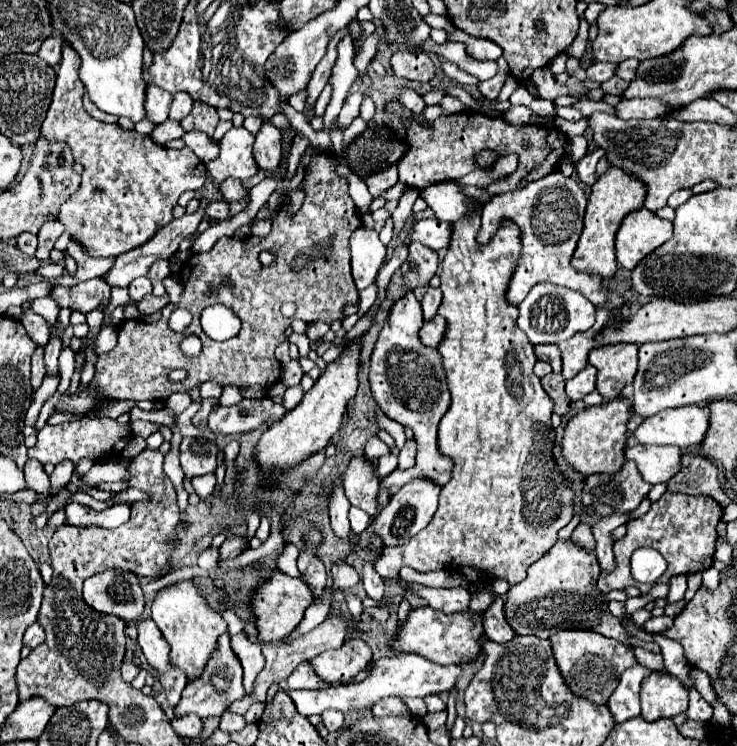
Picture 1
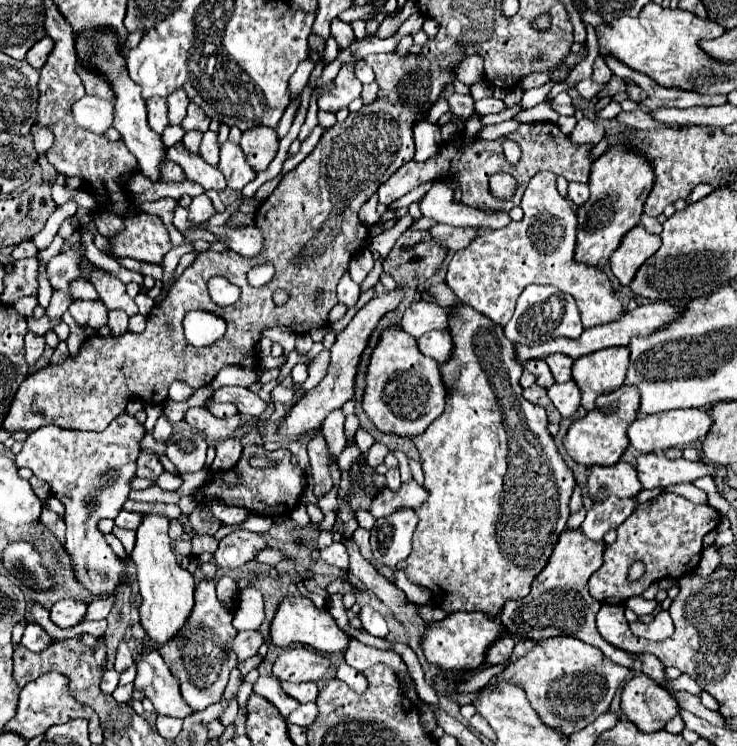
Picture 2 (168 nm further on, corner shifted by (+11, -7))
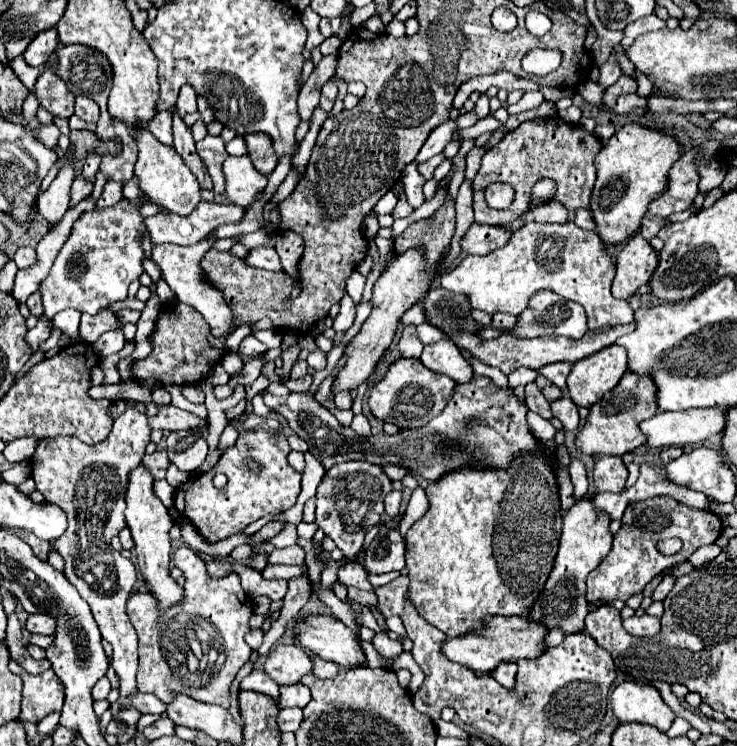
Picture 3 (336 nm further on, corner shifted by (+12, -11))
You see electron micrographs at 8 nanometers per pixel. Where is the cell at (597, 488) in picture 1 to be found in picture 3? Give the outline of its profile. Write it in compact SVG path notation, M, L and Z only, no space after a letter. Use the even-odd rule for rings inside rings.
M600 456L594 466L594 482L598 492L620 492L628 478L628 470L620 456Z

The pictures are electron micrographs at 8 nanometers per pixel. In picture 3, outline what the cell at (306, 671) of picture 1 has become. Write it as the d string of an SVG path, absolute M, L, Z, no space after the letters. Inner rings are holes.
M294 684L294 686L280 686L280 700L278 708L290 708L298 706L304 708L310 702L310 690L304 684Z

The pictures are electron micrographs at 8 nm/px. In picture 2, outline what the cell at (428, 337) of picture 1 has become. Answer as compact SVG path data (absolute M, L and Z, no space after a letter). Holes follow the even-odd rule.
M431 330L417 340L421 354L437 360L439 364L443 364L451 356L451 344L453 342L447 330Z

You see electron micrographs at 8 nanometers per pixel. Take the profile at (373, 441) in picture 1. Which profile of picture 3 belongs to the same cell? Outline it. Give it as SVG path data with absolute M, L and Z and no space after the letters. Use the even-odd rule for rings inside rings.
M356 414L350 428L358 434L358 436L370 436L370 422L364 414Z

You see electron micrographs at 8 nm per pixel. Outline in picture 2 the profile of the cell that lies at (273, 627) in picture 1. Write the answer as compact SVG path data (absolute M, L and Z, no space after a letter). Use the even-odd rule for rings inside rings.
M285 596L279 602L279 608L275 612L275 618L271 622L271 644L275 646L289 646L301 642L309 648L321 650L321 652L339 652L345 650L349 644L347 634L335 624L331 614L327 610L319 610L313 606L313 602L305 596Z

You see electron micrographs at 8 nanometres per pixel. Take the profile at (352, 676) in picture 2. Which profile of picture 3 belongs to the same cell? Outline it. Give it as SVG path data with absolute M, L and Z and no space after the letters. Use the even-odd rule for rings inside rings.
M308 654L310 656L310 660L312 660L312 674L314 676L318 676L318 678L332 678L332 676L336 676L336 670L338 670L338 666L336 664L332 664L332 662L324 662L320 656L316 658L316 654Z

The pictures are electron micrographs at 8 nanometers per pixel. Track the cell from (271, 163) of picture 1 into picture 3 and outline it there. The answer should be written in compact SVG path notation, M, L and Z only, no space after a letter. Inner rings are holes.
M258 132L258 134L244 136L244 140L248 146L248 156L254 162L256 170L270 174L276 168L278 158L276 158L276 152L272 152L272 142L268 140L268 136L260 136Z

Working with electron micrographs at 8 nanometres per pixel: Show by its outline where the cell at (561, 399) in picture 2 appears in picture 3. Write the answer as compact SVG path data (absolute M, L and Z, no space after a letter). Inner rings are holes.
M560 398L560 400L552 402L552 414L554 414L554 418L558 418L562 422L564 430L576 430L580 424L578 406L570 398Z

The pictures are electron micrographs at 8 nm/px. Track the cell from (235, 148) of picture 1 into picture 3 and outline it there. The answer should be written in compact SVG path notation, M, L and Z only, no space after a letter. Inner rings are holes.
M228 156L224 162L224 176L226 176L226 196L230 202L238 206L250 206L266 188L268 178L260 174L248 156Z

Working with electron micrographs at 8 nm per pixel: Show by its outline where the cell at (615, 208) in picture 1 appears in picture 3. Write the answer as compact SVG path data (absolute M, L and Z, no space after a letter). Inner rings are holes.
M630 122L622 126L596 154L598 178L592 190L590 210L596 220L596 232L604 244L618 244L638 232L648 204L664 194L668 172L682 156L682 144L658 130Z

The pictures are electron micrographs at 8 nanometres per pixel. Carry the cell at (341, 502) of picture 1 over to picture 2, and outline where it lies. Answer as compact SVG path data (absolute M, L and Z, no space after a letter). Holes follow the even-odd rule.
M333 542L329 548L319 550L319 558L331 566L337 566L337 568L349 566L349 554L347 554L343 542Z

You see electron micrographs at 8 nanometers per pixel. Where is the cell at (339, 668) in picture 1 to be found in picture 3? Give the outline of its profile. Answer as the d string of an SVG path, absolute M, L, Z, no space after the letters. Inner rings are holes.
M280 644L264 660L264 672L280 686L300 682L312 670L312 660L296 644Z

